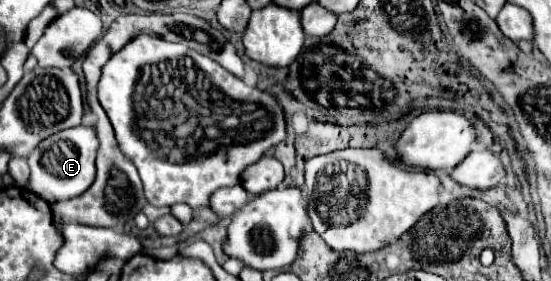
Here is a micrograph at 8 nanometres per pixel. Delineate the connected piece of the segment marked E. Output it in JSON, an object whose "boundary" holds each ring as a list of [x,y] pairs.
{"boundary":[[[76,126],[76,128],[62,130],[58,134],[52,134],[50,138],[42,140],[28,156],[30,180],[26,188],[42,196],[50,204],[56,200],[66,200],[82,194],[84,190],[90,188],[90,184],[96,178],[94,160],[96,160],[98,146],[100,142],[96,138],[96,130],[90,126]]]}

